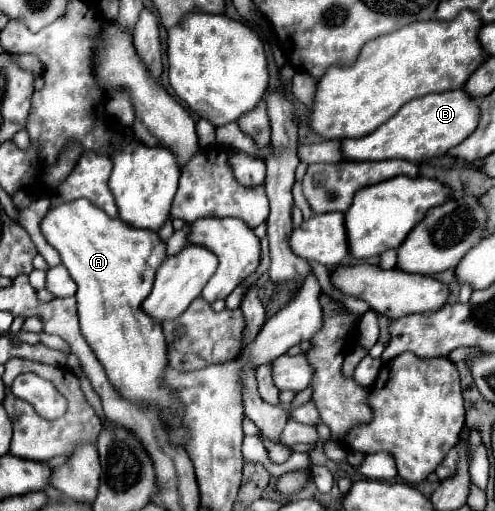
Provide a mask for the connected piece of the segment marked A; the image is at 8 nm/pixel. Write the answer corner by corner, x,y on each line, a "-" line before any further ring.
77,199
71,203
61,203
59,207
51,207
47,215
41,219
39,227
47,243
59,251
63,265
71,273
71,279
77,283
75,297
77,297
81,333
91,345
91,349
95,351
101,365
105,367
111,385
123,399
137,403
145,409
157,409
161,413
161,421
167,427
169,443
185,449
187,429
183,425
183,417
177,415
181,401
175,397
171,387
163,383
163,373
169,363
165,337
163,337
161,325
149,319
149,315
141,311
143,299
151,293
155,271
163,263
163,259
167,259
165,243
159,239
155,231
133,229
121,219
107,217
103,211
99,211
99,207
91,205
91,201
87,199

